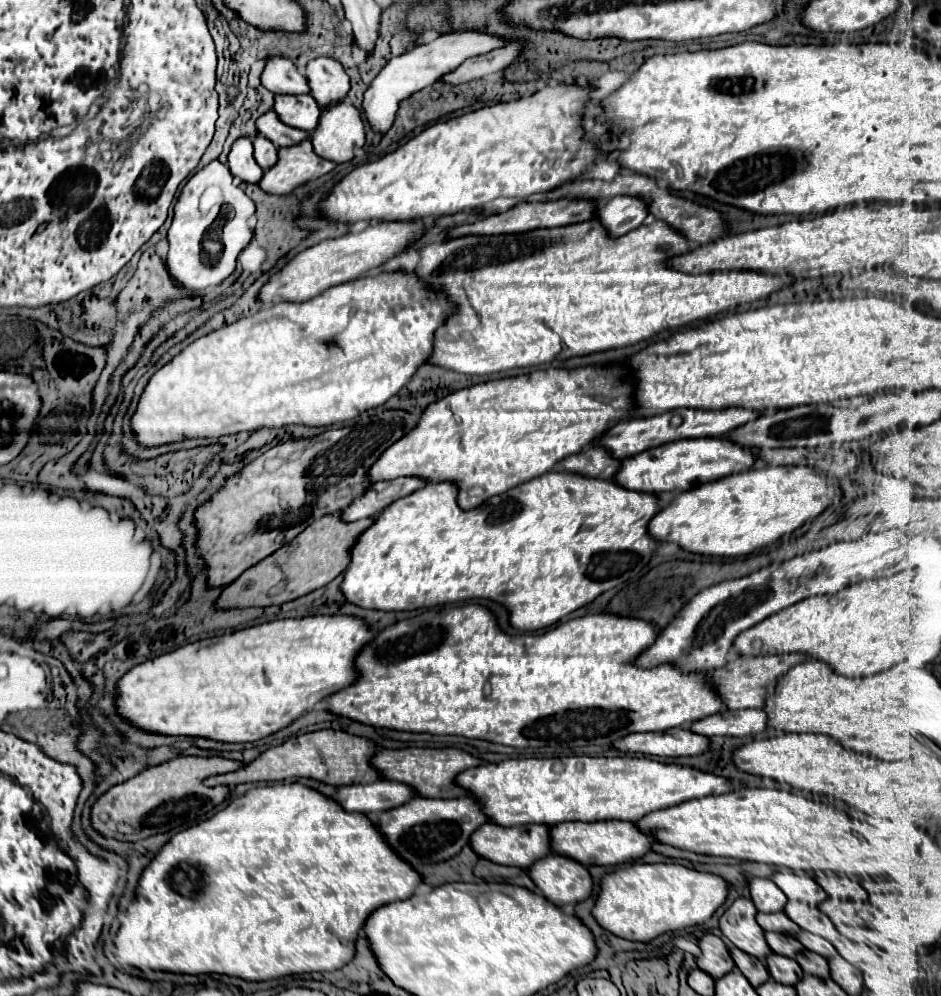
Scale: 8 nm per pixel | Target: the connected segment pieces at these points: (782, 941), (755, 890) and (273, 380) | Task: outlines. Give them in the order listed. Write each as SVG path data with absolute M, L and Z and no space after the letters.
M766 932L766 940L768 940L768 946L772 948L772 952L788 956L788 958L796 958L796 954L800 954L804 950L804 946L796 938L792 938L792 936Z
M754 878L750 882L750 894L760 912L782 912L788 902L784 892L768 878Z
M380 270L374 276L338 284L334 288L328 288L328 292L314 296L312 300L306 300L300 304L280 302L274 306L266 306L266 308L258 310L254 316L242 318L230 326L224 326L220 330L214 330L214 332L194 340L148 380L142 396L140 396L138 408L136 408L134 416L130 418L130 428L132 428L134 440L144 448L152 448L152 446L162 446L162 444L172 444L178 440L190 440L190 438L220 438L220 436L228 436L228 434L254 432L254 430L262 430L262 428L282 428L282 426L290 426L290 424L302 424L302 426L316 428L316 426L330 426L340 420L356 418L358 414L384 404L388 398L398 394L398 390L404 384L408 384L408 380L412 378L416 368L420 364L424 364L426 358L430 356L434 330L446 322L448 312L452 312L452 308L454 306L446 300L446 296L426 290L414 272L386 272L386 270Z

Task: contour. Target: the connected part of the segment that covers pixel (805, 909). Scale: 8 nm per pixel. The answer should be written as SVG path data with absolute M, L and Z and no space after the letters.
M792 902L788 904L786 908L786 914L802 928L802 930L808 930L812 934L820 934L820 936L826 936L828 934L828 928L834 928L834 924L830 922L830 918L826 914L822 914L818 908L814 906L794 906Z

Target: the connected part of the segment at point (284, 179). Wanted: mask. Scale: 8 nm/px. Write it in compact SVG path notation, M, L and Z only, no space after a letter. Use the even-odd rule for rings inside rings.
M302 140L292 148L278 148L278 160L264 172L258 186L270 194L288 194L296 186L328 174L336 164L314 154L310 140Z

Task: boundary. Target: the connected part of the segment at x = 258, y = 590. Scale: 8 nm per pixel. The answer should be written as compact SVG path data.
M340 514L324 516L312 522L304 532L300 532L294 540L286 542L272 556L262 560L260 564L248 568L238 580L222 590L214 608L216 610L232 610L232 608L266 608L296 600L316 588L332 582L350 562L350 548L356 538L374 522L374 518L358 520L358 522L342 522Z

